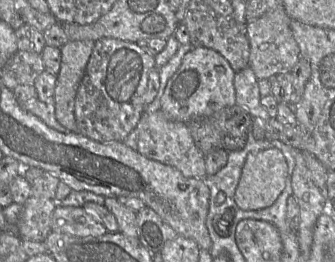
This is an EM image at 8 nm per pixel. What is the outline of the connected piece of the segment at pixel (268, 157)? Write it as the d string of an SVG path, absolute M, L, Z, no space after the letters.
M280 149L249 154L235 191L236 204L245 211L271 206L285 188L287 174L287 161Z

